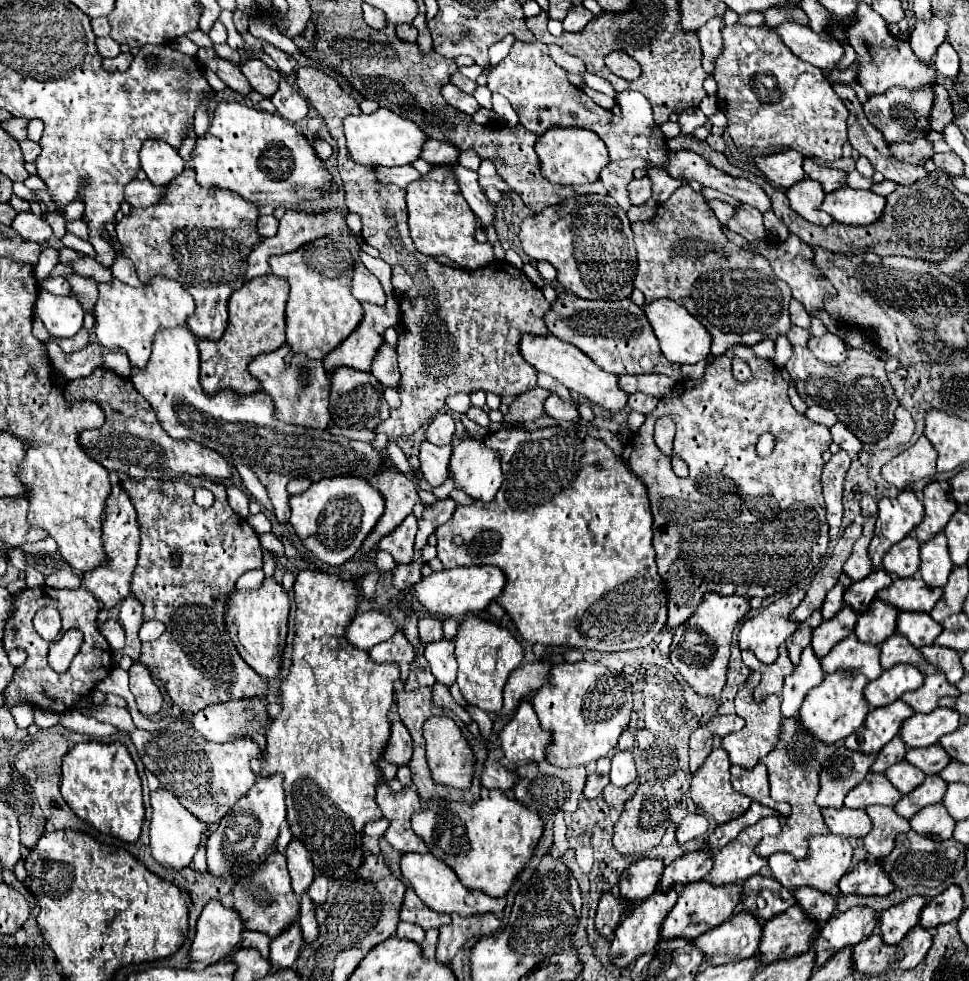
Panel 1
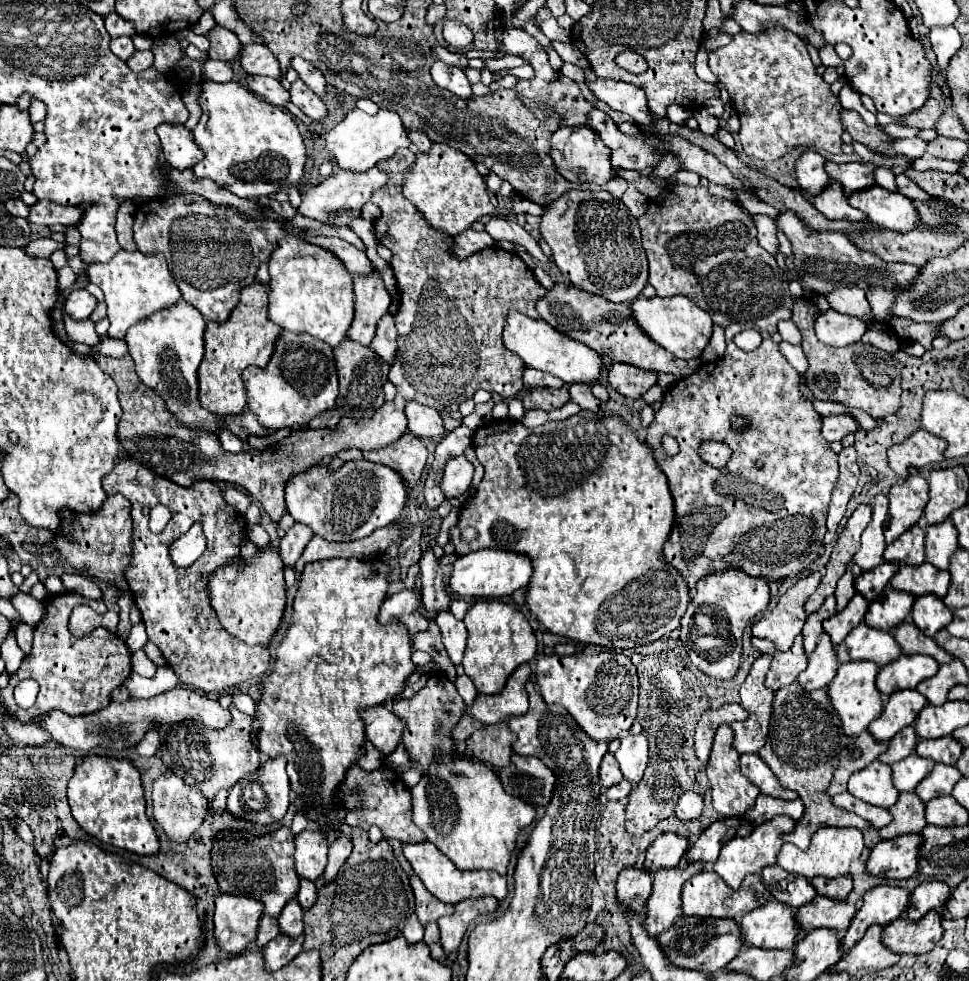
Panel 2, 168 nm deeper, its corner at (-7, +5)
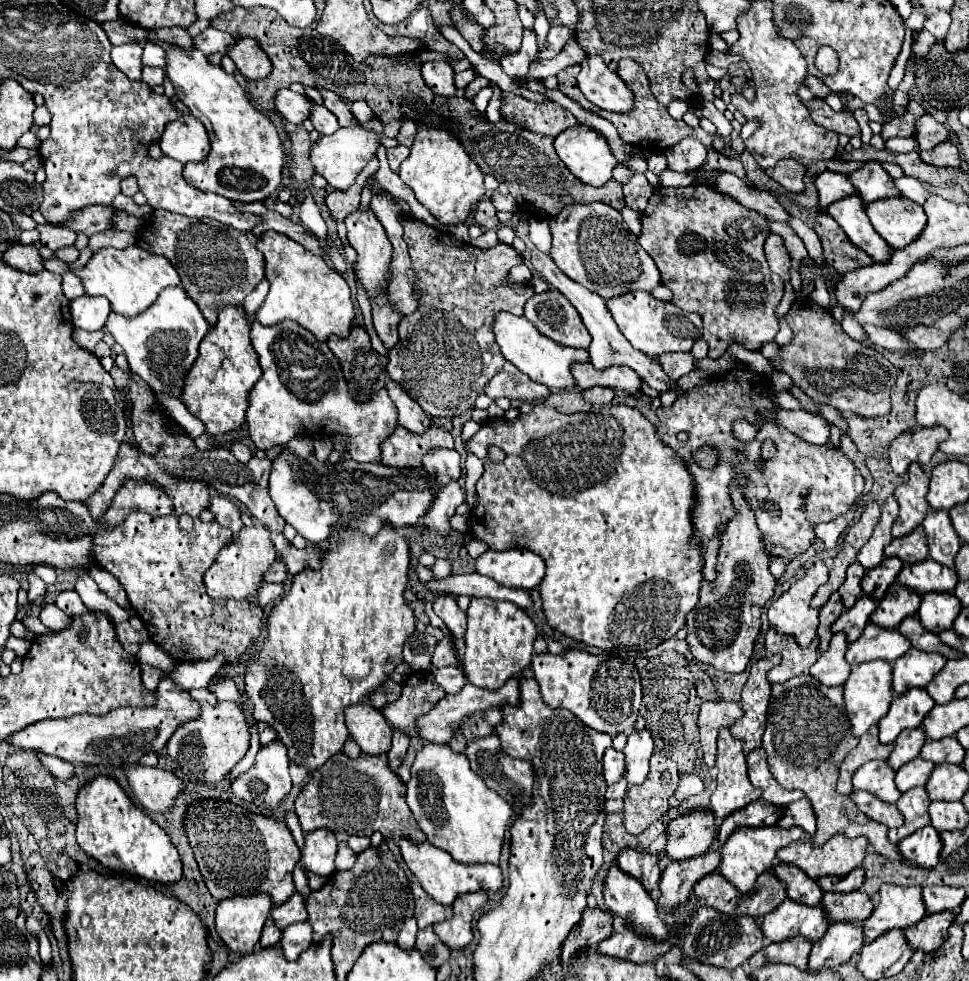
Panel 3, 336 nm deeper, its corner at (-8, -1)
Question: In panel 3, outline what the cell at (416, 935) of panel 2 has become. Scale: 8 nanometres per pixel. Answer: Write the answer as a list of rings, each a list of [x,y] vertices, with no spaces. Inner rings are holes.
[[[408,918],[404,924],[402,924],[402,930],[398,934],[398,940],[396,944],[404,950],[408,948],[414,948],[414,942],[416,942],[416,932],[418,932],[418,926],[416,926],[416,918]]]

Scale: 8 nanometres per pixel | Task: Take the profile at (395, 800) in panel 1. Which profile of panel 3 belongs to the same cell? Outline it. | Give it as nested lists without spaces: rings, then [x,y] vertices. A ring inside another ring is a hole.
[[[340,752],[332,756],[328,764],[312,772],[310,782],[300,790],[294,800],[294,812],[298,814],[304,832],[330,828],[334,832],[368,838],[374,832],[382,832],[382,836],[386,838],[396,836],[398,840],[402,836],[412,836],[416,842],[424,842],[426,836],[422,834],[420,826],[416,826],[404,796],[406,786],[390,768],[388,754],[360,754],[358,758],[350,758]]]

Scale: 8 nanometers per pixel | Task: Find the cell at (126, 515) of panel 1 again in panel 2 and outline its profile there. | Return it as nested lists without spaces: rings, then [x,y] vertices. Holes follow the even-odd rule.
[[[113,494],[107,496],[103,506],[93,514],[73,514],[65,510],[63,518],[63,536],[55,536],[55,542],[51,544],[57,554],[77,572],[87,572],[91,578],[97,578],[119,592],[131,592],[123,578],[123,570],[127,568],[127,562],[131,562],[133,550],[131,502],[121,494]]]

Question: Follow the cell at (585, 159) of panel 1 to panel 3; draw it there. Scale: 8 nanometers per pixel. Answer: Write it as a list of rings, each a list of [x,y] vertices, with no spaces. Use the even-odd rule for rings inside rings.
[[[582,124],[560,132],[560,136],[554,138],[554,148],[566,168],[584,184],[602,186],[612,178],[612,170],[618,164],[606,138]]]

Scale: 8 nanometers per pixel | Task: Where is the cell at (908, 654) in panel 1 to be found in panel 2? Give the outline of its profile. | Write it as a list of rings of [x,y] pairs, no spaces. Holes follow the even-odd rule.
[[[903,622],[901,626],[895,628],[893,632],[897,644],[901,646],[903,654],[927,654],[931,658],[935,658],[939,664],[947,664],[953,660],[951,654],[947,654],[945,650],[941,650],[933,638],[925,636],[923,632],[919,632],[911,622]]]

